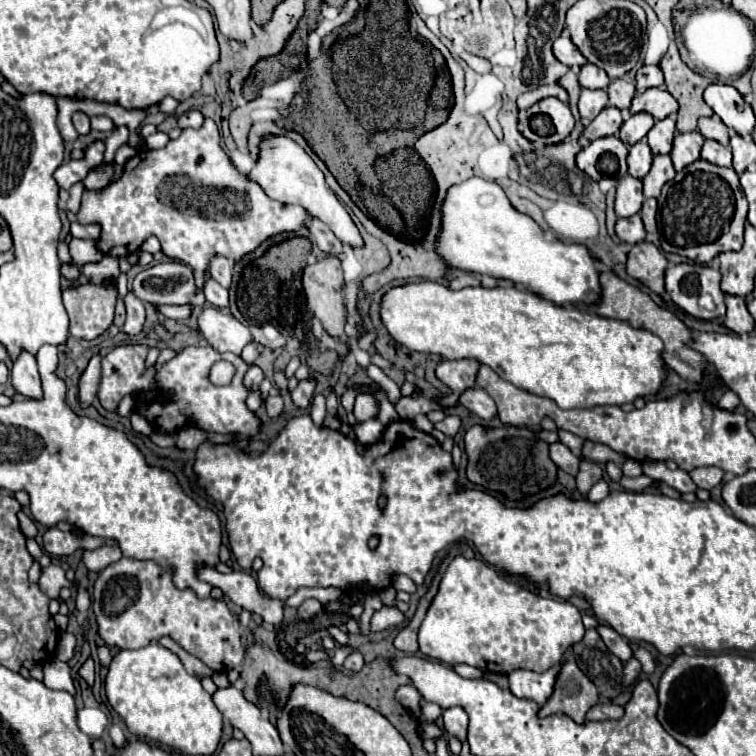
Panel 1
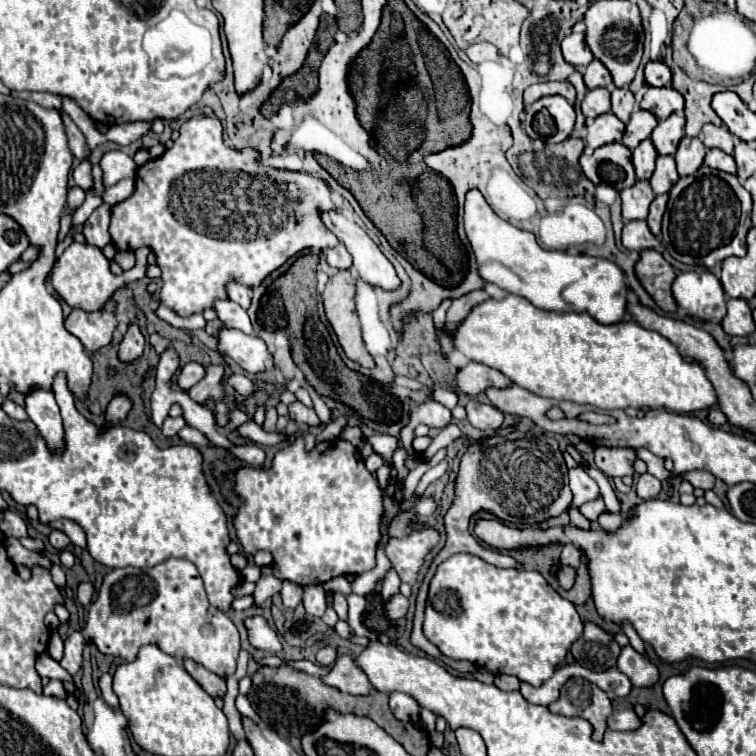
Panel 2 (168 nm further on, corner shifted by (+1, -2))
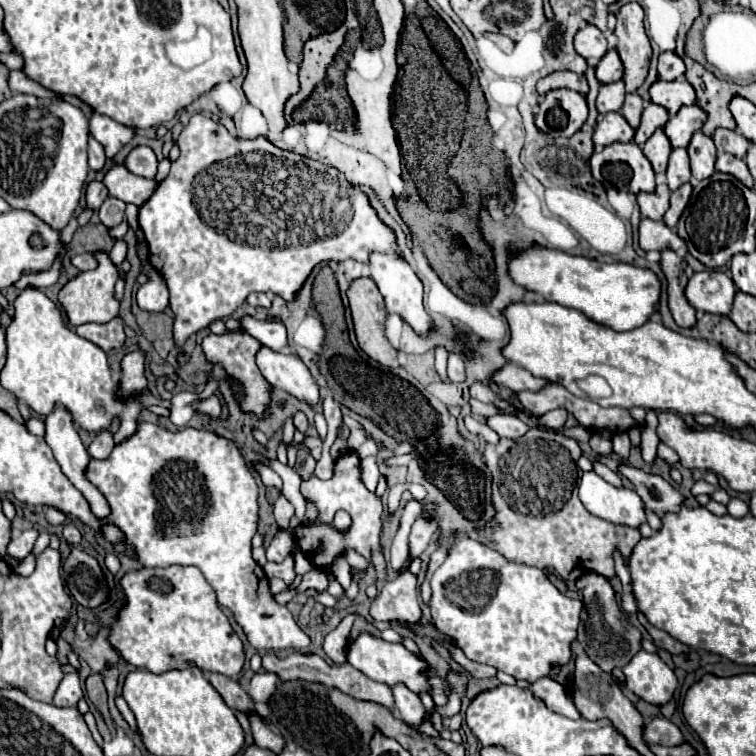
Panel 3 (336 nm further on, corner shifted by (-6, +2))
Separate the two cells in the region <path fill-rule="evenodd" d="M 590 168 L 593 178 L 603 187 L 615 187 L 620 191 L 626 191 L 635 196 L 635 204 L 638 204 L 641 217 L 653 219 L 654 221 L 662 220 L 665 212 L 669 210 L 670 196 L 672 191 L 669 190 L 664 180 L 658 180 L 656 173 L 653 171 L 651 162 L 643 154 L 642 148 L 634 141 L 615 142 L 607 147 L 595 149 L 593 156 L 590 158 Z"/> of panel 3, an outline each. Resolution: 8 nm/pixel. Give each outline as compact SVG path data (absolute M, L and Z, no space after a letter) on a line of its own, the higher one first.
M634 141L615 142L607 147L595 149L590 158L590 168L593 178L603 187L615 187L620 191L626 191L637 196L641 192L653 192L658 181L656 173L653 171L651 162L643 154L642 148Z
M658 180L653 192L641 192L635 196L635 204L638 204L641 217L653 219L654 221L662 220L665 212L669 210L670 196L672 191L669 190L664 180Z

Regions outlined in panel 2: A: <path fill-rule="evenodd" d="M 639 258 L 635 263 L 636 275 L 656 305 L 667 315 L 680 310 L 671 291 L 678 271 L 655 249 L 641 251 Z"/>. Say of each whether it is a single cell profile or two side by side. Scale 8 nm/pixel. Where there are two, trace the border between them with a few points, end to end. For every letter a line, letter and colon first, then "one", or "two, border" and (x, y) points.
A: one

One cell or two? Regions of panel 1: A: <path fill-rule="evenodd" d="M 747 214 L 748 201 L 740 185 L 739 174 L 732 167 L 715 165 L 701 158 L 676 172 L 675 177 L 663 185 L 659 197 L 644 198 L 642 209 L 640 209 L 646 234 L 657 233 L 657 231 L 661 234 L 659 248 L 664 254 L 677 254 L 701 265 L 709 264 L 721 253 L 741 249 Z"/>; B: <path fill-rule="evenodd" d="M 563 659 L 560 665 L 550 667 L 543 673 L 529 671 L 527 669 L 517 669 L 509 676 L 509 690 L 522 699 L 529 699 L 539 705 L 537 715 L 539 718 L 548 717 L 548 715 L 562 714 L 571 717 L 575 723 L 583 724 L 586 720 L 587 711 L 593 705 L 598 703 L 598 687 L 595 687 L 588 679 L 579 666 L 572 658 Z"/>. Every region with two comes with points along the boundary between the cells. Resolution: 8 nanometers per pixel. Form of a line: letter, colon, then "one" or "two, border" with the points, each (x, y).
A: two, border (656, 198), (657, 211), (655, 220), (658, 230)
B: two, border (559, 665), (552, 692), (548, 699), (540, 706)

